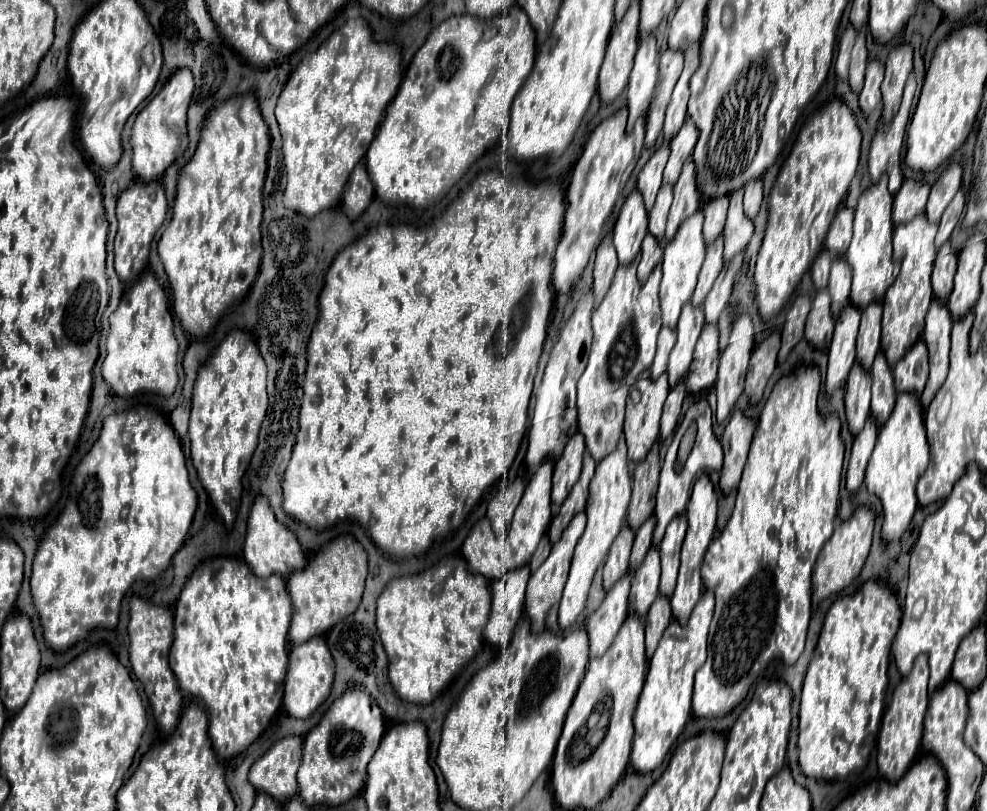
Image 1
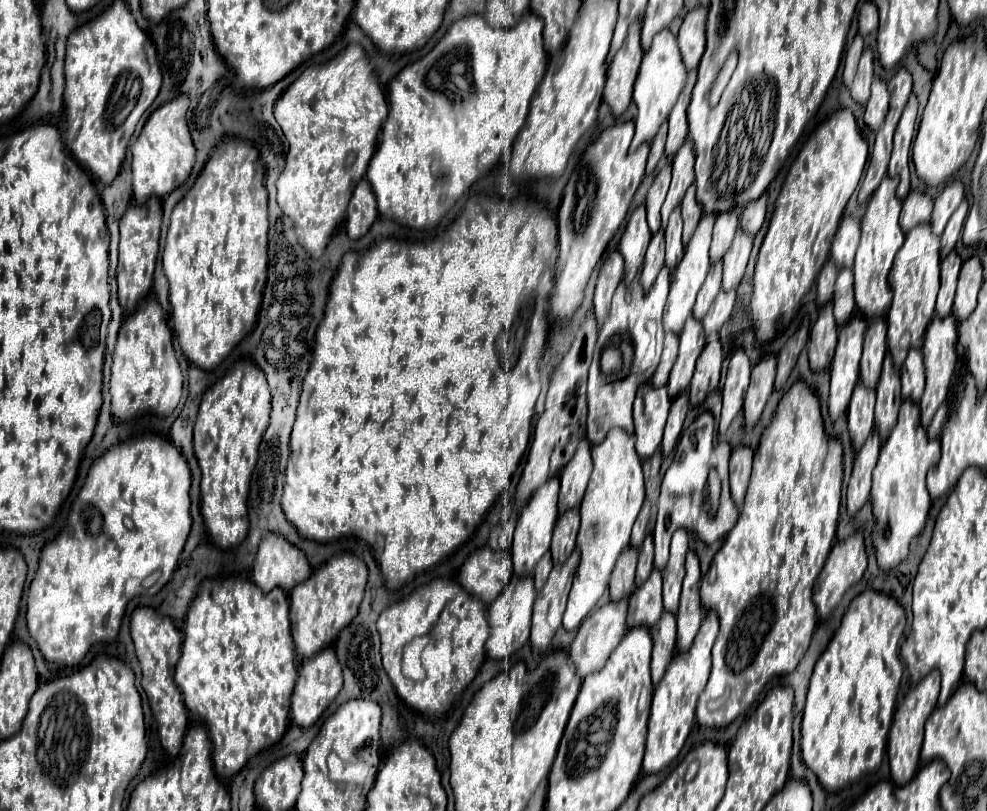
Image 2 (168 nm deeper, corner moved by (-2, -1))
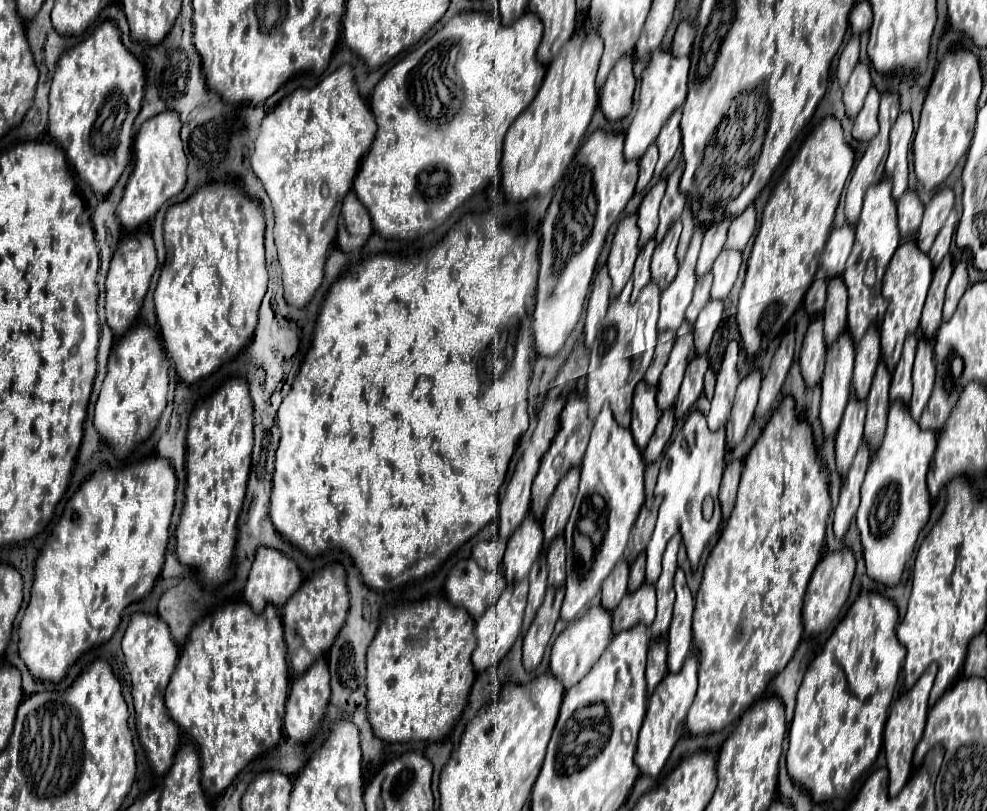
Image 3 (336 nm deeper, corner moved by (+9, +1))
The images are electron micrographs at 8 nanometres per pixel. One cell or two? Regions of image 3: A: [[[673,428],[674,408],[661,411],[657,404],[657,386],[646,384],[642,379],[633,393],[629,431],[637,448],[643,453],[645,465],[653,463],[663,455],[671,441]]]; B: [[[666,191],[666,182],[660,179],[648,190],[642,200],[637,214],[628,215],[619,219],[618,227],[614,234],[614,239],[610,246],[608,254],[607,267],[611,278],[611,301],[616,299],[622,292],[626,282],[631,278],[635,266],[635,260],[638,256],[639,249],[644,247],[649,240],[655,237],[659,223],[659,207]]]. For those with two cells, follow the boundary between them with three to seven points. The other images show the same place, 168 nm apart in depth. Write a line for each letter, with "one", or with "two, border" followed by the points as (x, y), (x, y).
A: two, border (661, 411), (653, 433), (642, 451)
B: two, border (637, 214), (638, 245), (640, 247)

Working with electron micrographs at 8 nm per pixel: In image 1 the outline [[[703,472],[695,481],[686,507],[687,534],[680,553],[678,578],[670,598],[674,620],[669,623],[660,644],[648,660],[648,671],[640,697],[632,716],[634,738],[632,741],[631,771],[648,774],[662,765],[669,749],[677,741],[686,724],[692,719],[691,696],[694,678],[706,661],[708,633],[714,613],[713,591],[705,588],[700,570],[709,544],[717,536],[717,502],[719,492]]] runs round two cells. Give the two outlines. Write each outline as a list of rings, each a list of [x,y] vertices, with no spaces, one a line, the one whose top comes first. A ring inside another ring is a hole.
[[[703,472],[695,481],[690,493],[689,503],[686,507],[686,515],[688,519],[687,534],[683,548],[680,553],[680,567],[678,571],[678,578],[670,598],[670,605],[672,605],[673,618],[679,621],[681,625],[689,620],[692,616],[693,609],[696,608],[697,603],[705,589],[701,580],[700,570],[705,553],[709,544],[714,541],[717,536],[715,526],[717,523],[717,502],[719,492],[710,481],[708,473]]]
[[[705,588],[689,620],[683,625],[679,621],[672,620],[664,636],[661,637],[660,644],[655,648],[653,656],[648,660],[645,682],[632,716],[634,738],[629,764],[631,771],[644,775],[662,765],[669,749],[692,719],[691,696],[694,690],[694,678],[697,670],[706,661],[714,604],[713,591]]]

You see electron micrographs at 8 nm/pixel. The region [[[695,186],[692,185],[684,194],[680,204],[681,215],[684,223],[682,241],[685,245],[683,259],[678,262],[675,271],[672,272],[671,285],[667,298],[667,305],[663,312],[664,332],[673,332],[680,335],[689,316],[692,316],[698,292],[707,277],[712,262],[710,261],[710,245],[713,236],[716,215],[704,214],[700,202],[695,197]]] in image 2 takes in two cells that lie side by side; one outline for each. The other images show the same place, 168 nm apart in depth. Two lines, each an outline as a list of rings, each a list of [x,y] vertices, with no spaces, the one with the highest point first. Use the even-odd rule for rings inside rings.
[[[694,185],[688,188],[686,194],[684,194],[683,201],[680,204],[681,215],[684,223],[682,241],[685,246],[688,245],[689,241],[691,241],[691,237],[693,237],[693,233],[695,233],[695,229],[697,225],[699,225],[699,221],[701,221],[701,217],[704,213],[700,202],[698,202],[695,197],[695,189]]]
[[[703,213],[701,221],[699,221],[699,225],[697,225],[695,233],[693,233],[693,237],[691,237],[691,241],[685,246],[683,259],[678,262],[678,266],[675,267],[675,271],[672,272],[667,305],[665,306],[662,316],[665,333],[673,332],[680,335],[683,327],[685,327],[687,318],[692,316],[698,292],[712,265],[710,261],[710,245],[715,221],[716,215]]]

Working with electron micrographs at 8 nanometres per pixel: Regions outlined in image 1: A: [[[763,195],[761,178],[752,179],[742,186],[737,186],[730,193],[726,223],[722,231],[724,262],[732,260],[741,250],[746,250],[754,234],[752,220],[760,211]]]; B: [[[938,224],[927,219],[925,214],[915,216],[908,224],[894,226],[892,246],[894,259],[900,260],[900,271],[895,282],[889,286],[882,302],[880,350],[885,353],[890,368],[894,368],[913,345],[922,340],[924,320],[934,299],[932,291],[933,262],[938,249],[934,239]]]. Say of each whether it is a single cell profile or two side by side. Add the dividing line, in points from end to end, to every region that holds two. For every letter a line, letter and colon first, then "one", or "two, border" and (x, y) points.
A: two, border (742, 186), (743, 197), (741, 201), (743, 212), (752, 219)
B: one

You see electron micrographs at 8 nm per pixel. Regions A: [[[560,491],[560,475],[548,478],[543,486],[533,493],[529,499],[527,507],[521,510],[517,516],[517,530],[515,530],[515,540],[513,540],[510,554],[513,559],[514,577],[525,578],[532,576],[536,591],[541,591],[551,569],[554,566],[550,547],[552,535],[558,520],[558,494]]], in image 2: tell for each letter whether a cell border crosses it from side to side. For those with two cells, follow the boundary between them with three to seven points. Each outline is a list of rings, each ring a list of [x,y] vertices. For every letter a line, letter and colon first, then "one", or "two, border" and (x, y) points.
A: two, border (549, 551), (540, 558), (534, 567), (532, 575)

